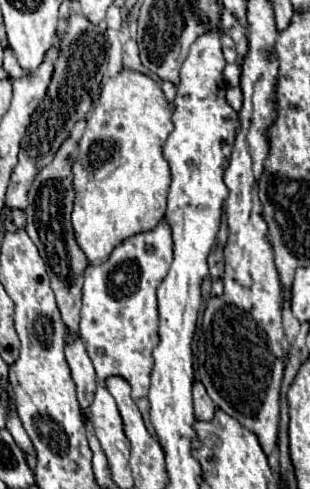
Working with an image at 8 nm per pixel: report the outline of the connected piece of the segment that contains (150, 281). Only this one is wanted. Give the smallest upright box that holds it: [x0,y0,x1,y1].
[80,220,172,398]

